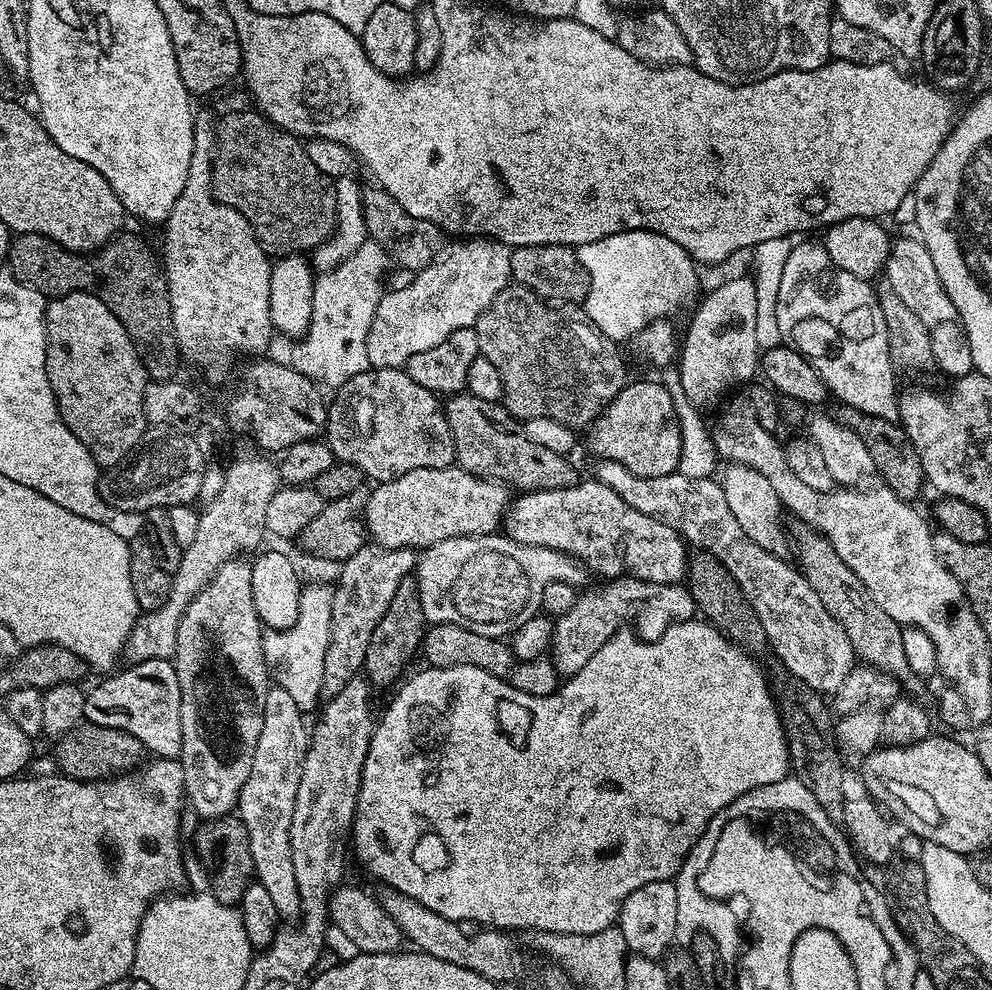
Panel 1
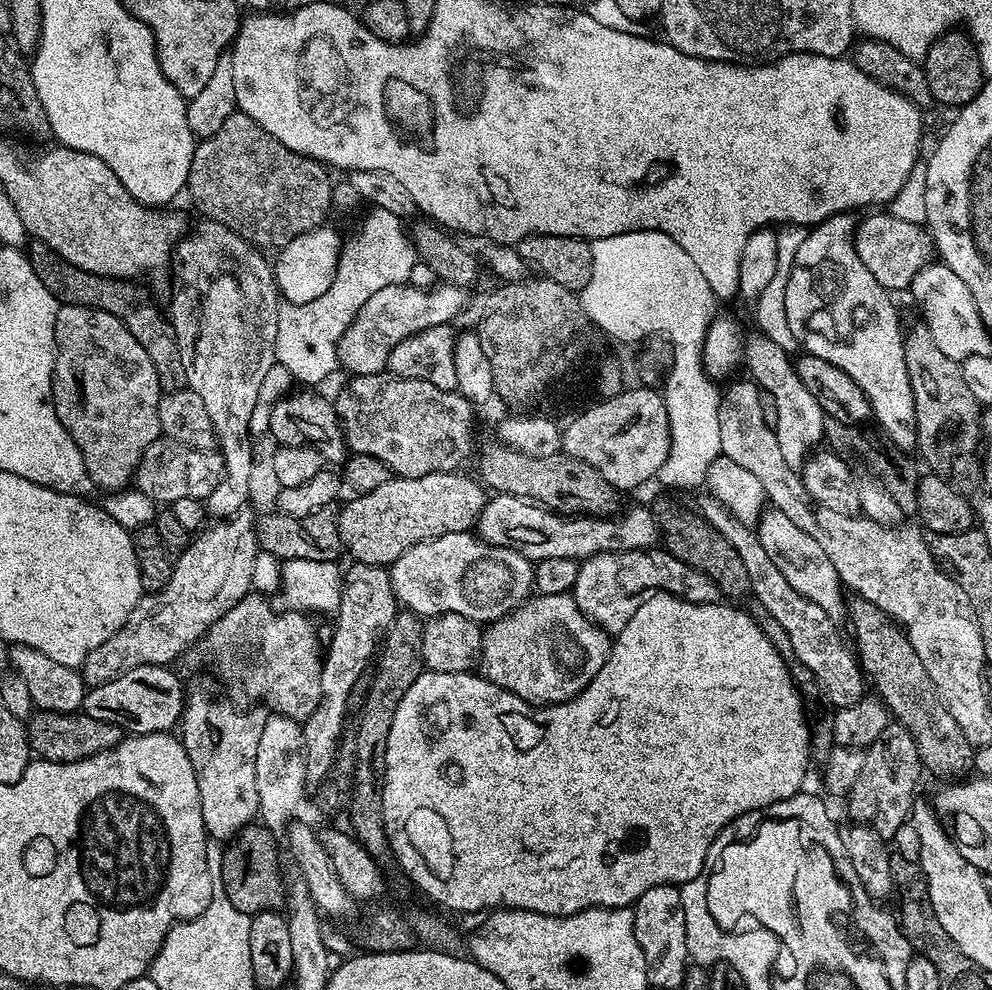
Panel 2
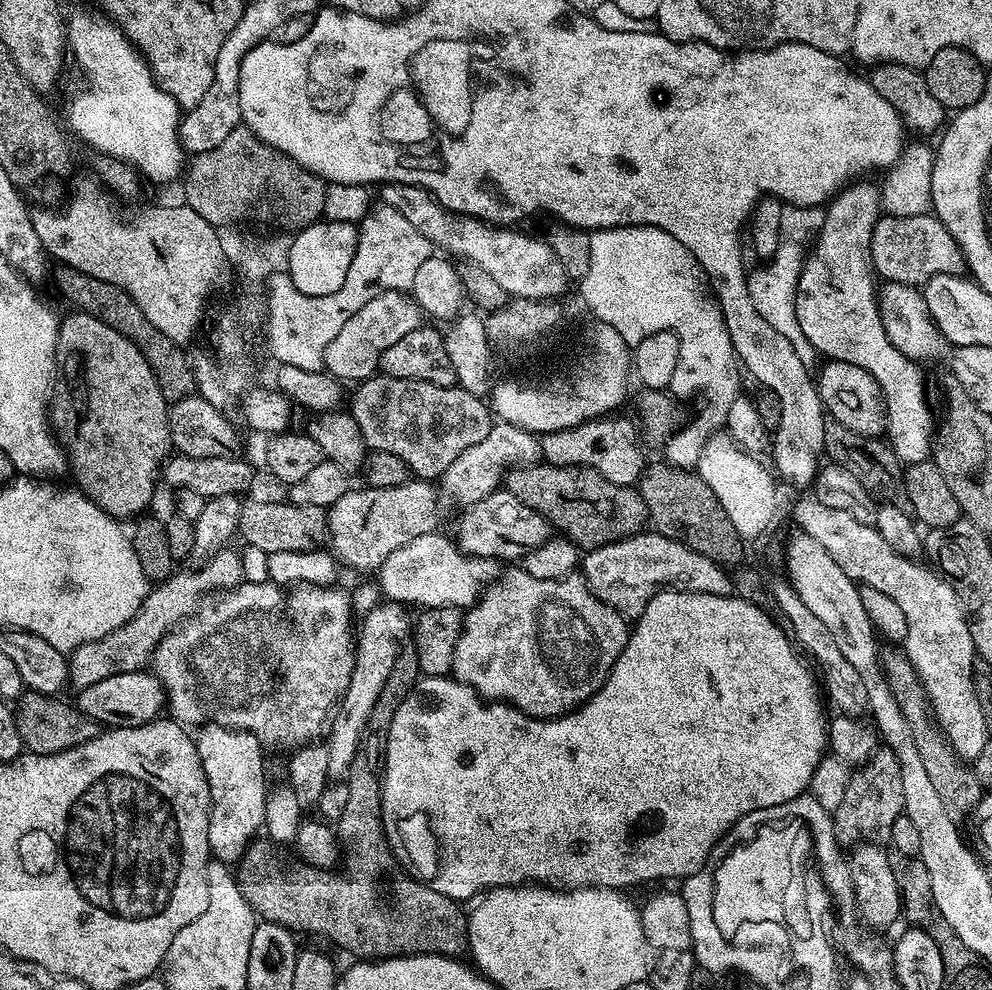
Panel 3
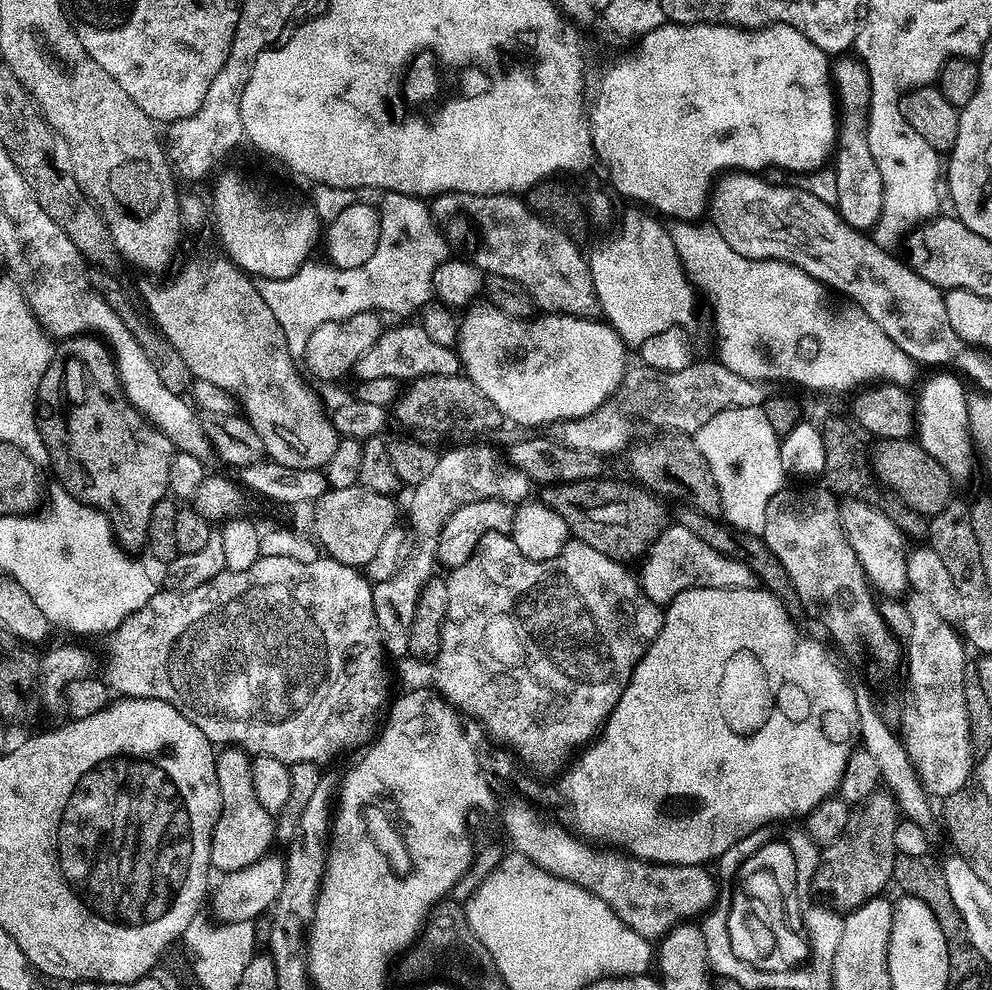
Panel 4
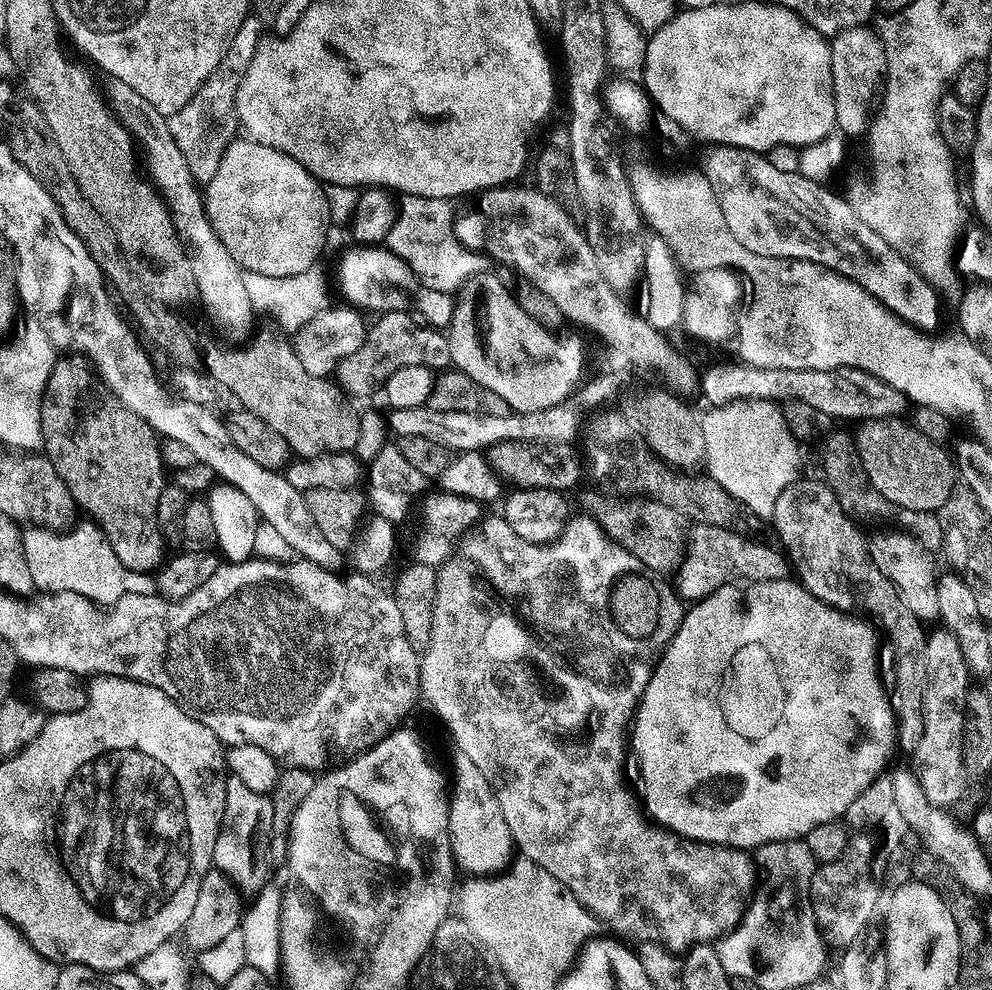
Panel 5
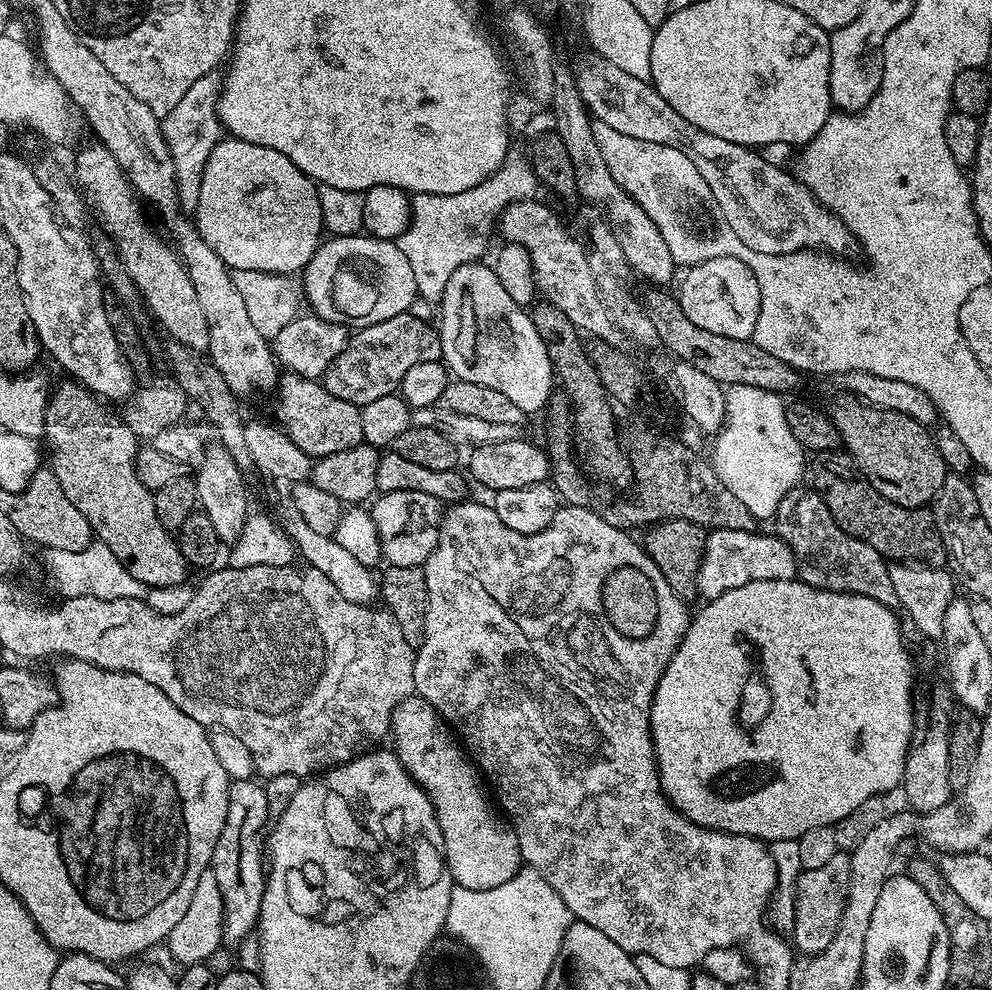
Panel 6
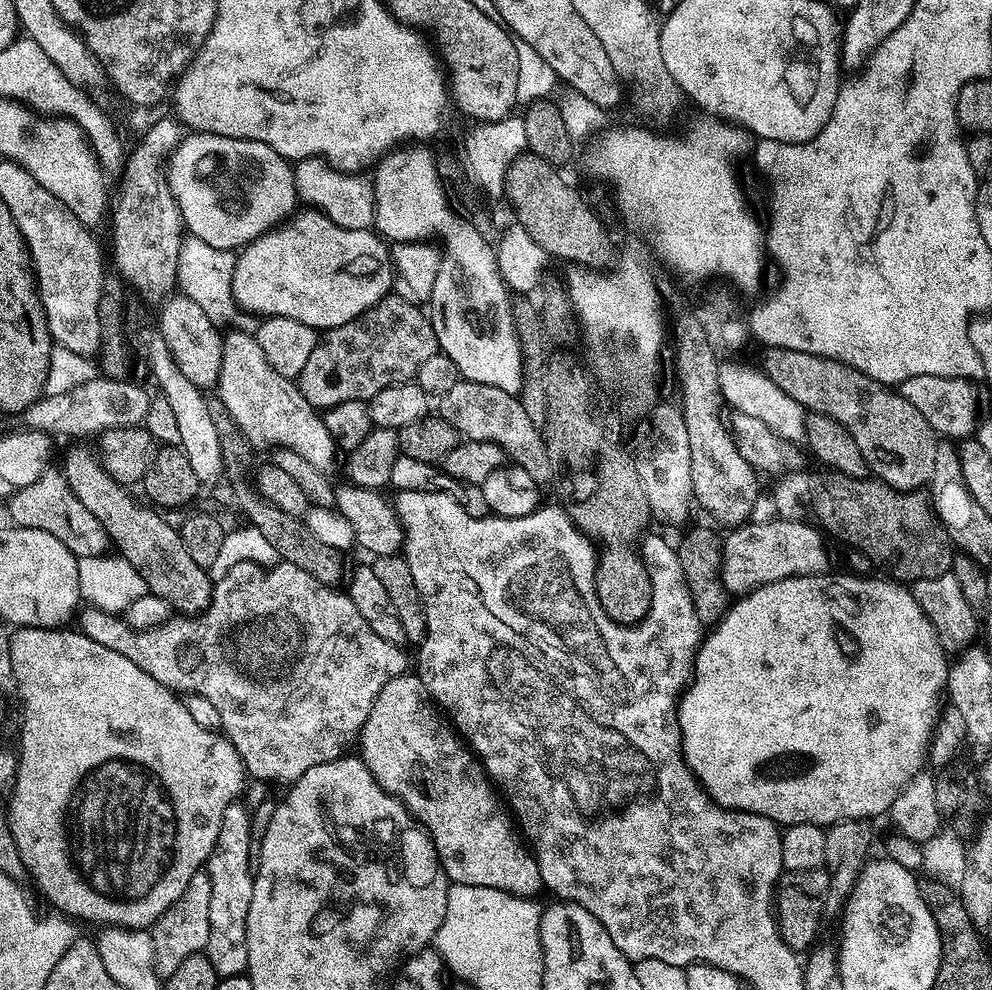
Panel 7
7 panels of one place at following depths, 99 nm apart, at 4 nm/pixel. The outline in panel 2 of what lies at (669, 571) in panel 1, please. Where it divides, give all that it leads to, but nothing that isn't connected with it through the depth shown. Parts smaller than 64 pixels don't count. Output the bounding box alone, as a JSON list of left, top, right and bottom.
[478,494,661,562]

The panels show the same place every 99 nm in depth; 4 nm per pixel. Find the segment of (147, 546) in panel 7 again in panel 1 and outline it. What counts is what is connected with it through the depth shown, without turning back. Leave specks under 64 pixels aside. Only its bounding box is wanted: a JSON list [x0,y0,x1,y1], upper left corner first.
[44,292,150,469]

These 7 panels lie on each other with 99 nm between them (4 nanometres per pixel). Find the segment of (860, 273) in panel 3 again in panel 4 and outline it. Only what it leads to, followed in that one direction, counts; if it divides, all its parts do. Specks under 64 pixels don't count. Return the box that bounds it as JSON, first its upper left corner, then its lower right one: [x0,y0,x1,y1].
[830,58,974,482]

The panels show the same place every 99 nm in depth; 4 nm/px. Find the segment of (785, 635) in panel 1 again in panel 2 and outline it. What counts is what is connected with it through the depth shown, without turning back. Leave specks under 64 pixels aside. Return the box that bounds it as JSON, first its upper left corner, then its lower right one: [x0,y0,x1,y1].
[699,494,866,706]

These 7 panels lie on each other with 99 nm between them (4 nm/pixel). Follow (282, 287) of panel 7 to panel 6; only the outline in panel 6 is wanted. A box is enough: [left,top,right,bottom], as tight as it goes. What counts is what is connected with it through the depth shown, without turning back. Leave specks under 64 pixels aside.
[302,234,418,324]

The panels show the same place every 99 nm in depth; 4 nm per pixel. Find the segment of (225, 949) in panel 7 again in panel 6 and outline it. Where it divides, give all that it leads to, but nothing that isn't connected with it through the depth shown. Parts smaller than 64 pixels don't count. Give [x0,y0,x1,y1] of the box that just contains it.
[210,779,269,945]

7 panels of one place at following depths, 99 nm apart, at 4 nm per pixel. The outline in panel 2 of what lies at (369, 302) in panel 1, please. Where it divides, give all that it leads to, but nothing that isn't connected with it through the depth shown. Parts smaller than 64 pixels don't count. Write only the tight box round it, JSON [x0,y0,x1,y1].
[276,208,418,386]

